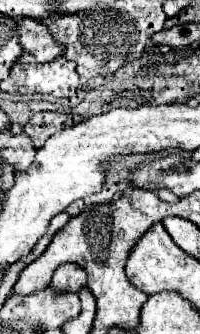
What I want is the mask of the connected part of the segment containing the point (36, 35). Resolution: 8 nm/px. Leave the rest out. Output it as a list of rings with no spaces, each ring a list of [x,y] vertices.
[[[22,18],[18,22],[18,42],[22,46],[22,56],[18,58],[18,62],[24,64],[44,64],[48,60],[54,60],[56,56],[62,56],[62,48],[60,44],[56,44],[56,40],[52,40],[52,36],[48,36],[48,28],[38,22],[38,20],[30,20],[30,18]]]

